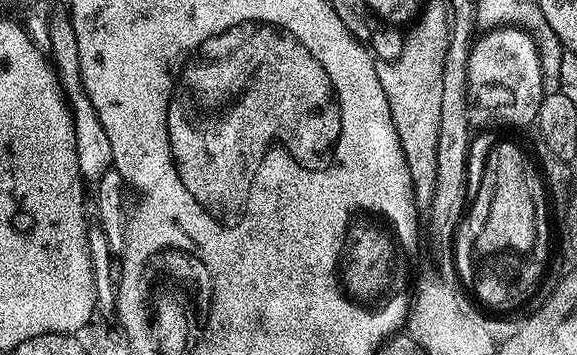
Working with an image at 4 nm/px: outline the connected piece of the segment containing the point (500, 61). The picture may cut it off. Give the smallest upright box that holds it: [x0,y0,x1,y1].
[467,25,545,125]

